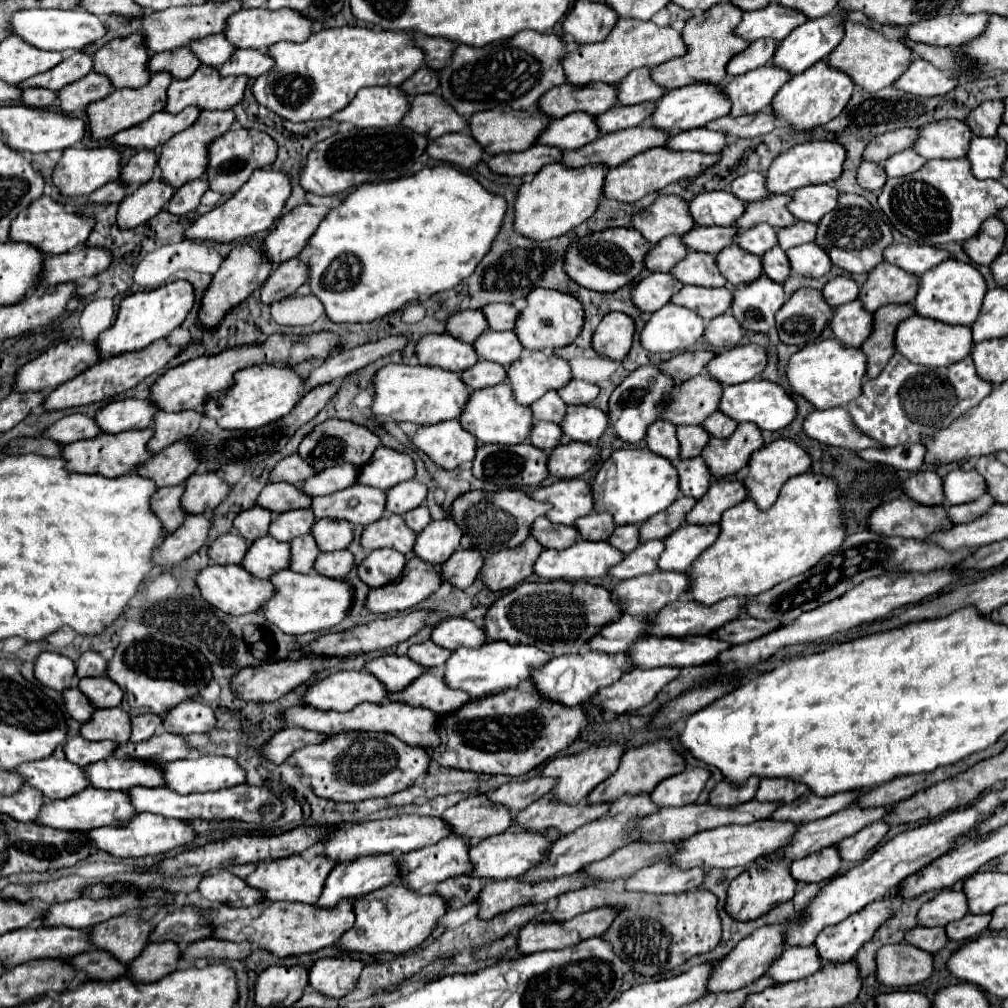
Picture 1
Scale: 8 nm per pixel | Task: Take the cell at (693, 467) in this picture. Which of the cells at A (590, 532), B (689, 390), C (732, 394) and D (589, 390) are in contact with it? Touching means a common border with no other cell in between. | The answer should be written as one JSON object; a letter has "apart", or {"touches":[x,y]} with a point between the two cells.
{"A":"apart","B":"apart","C":"apart","D":"apart"}

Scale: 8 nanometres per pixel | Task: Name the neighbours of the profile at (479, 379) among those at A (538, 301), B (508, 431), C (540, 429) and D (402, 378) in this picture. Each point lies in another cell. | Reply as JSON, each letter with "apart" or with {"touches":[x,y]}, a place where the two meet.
{"A":"apart","B":{"touches":[488,386]},"C":"apart","D":{"touches":[464,383]}}

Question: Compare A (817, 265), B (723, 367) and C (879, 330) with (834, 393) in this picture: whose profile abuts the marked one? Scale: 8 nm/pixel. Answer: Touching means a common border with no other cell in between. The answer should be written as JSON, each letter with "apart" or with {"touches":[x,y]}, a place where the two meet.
{"A":"apart","B":"apart","C":{"touches":[865,362]}}

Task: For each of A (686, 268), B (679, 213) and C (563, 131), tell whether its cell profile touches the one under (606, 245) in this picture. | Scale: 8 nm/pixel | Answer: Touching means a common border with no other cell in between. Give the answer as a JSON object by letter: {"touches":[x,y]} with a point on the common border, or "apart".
{"A":"apart","B":{"touches":[641,234]},"C":"apart"}

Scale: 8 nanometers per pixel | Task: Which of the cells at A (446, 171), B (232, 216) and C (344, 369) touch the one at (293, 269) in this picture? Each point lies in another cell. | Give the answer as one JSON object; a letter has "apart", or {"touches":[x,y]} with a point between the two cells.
{"A":{"touches":[308,271]},"B":"apart","C":"apart"}

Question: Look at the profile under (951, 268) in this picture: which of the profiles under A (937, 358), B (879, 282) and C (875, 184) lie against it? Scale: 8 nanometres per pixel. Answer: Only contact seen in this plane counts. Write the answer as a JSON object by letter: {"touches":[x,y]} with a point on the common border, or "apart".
{"A":{"touches":[933,318]},"B":{"touches":[917,290]},"C":"apart"}

